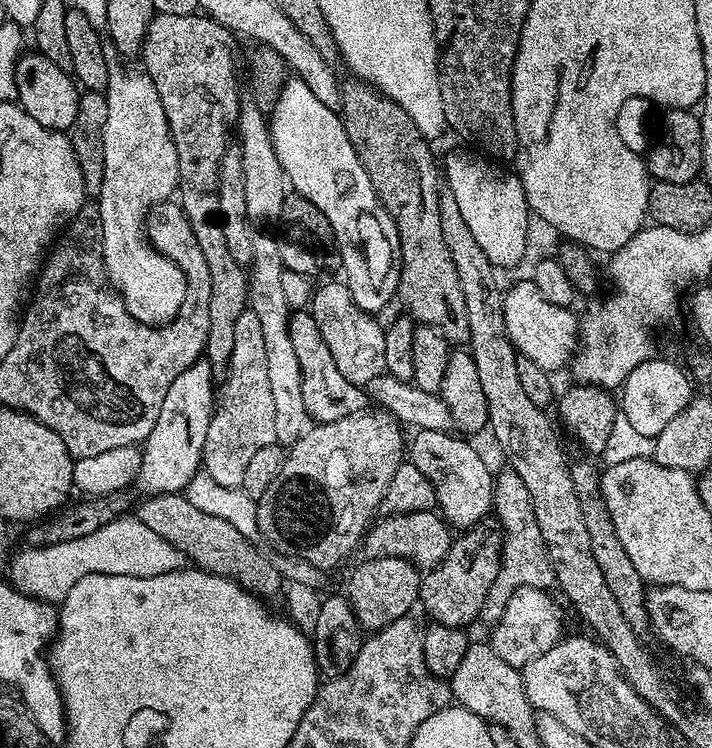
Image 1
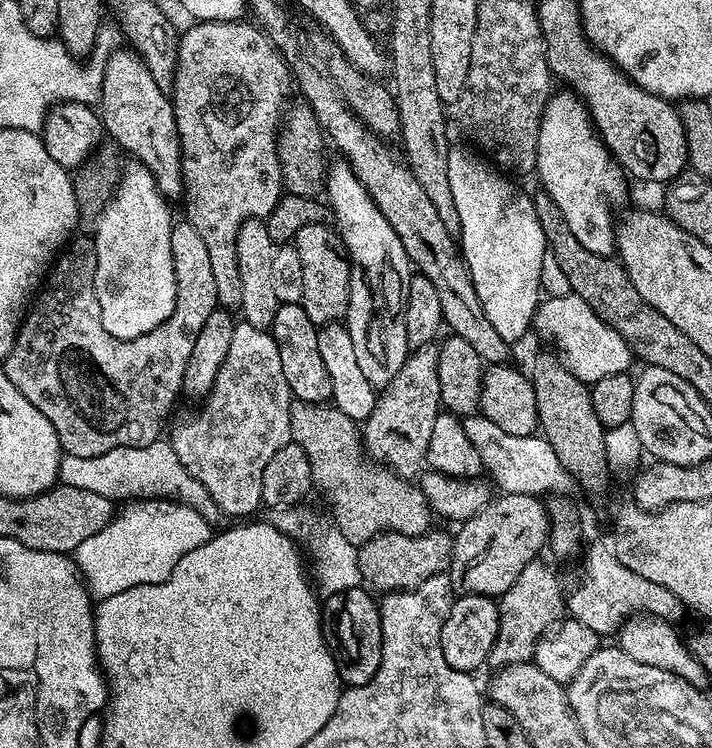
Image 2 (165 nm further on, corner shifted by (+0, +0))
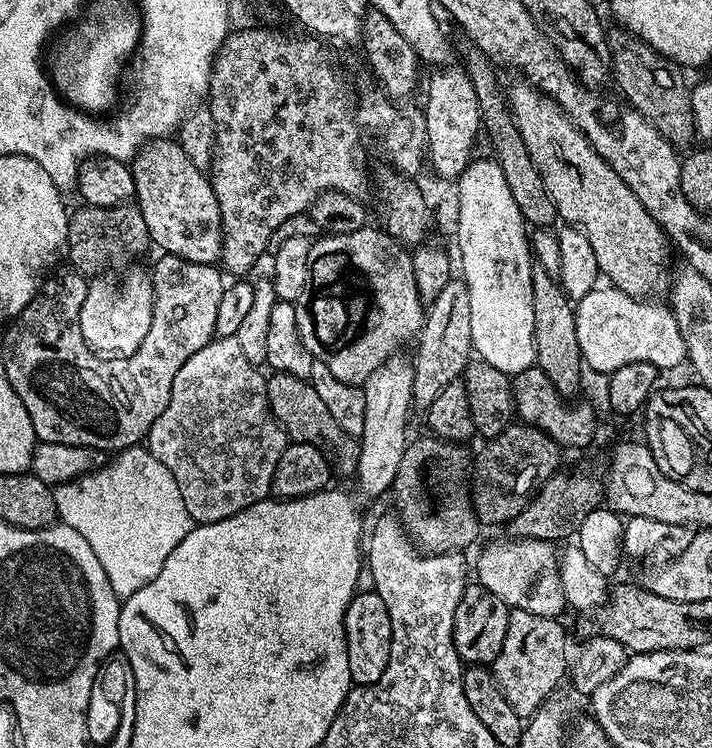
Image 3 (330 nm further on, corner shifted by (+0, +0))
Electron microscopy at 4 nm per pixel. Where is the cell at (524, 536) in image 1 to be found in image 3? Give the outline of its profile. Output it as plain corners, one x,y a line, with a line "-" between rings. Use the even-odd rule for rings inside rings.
511,609
506,626
506,639
498,658
492,661
492,679
502,690
506,702
510,702
514,714
531,718
540,708
553,699
556,687
565,683
570,672
568,636
559,619
530,614
526,610

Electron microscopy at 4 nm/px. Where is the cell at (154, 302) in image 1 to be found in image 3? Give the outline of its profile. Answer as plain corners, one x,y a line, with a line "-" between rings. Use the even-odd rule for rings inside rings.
132,266
120,281
115,284
108,278
96,278
86,290
86,302
80,311
82,338
89,348
108,358
129,356
147,340
152,317
152,277
140,266

